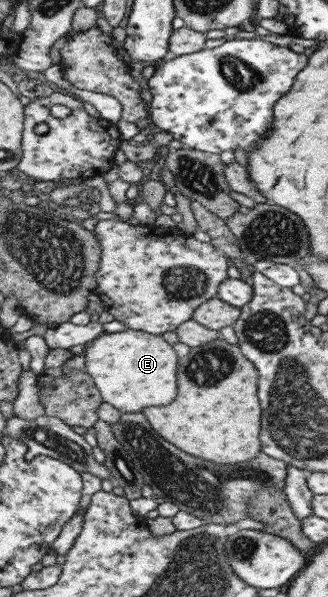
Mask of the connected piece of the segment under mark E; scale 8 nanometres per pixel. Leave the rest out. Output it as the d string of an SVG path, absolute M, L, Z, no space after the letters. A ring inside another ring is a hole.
M124 329L118 333L104 333L84 346L84 366L82 368L96 386L100 397L122 413L140 412L145 407L166 405L177 392L178 357L172 346L162 337L144 331Z

